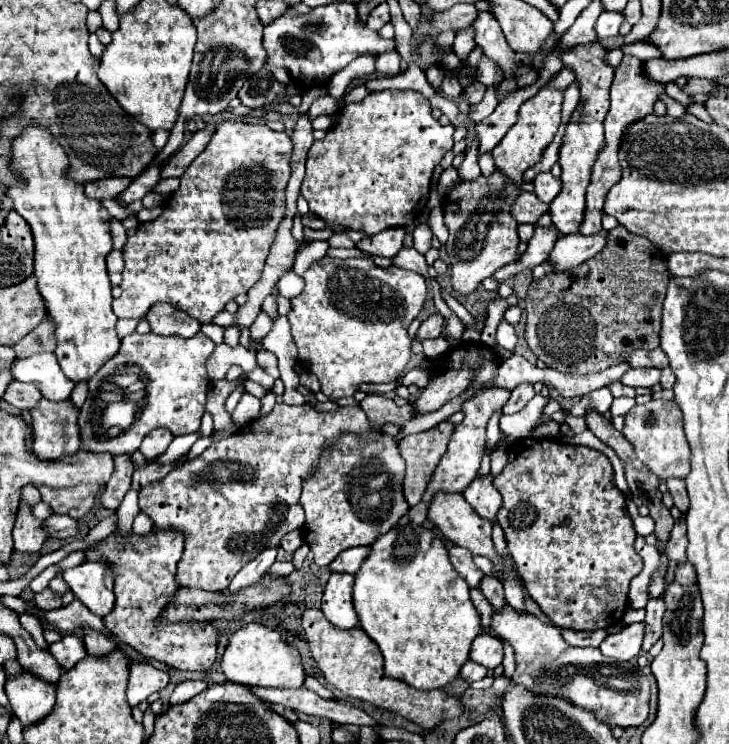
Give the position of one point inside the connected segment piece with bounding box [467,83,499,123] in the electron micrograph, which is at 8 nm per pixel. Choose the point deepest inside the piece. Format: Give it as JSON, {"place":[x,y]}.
{"place":[486,106]}

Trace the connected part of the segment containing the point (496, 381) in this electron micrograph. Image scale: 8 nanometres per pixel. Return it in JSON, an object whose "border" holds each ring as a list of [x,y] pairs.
{"border":[[[513,355],[511,359],[507,359],[505,363],[499,365],[497,375],[495,375],[487,385],[513,391],[513,389],[515,389],[519,383],[523,383],[523,381],[529,381],[529,383],[543,381],[543,375],[545,375],[543,369],[531,365],[525,357]]]}

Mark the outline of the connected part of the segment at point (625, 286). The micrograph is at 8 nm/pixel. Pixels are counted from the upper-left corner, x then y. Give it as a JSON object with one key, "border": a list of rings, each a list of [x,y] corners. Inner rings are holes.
{"border":[[[619,225],[613,231],[609,231],[609,239],[607,239],[605,249],[601,253],[597,253],[593,259],[587,259],[579,267],[573,267],[573,271],[561,271],[561,275],[547,273],[543,279],[537,279],[537,281],[533,281],[529,285],[527,297],[525,297],[525,303],[527,303],[527,333],[525,333],[527,345],[549,367],[553,367],[553,369],[557,369],[561,373],[569,373],[569,375],[599,373],[599,371],[603,371],[607,367],[613,367],[617,363],[623,363],[625,361],[625,355],[629,355],[635,349],[657,349],[659,347],[659,329],[661,329],[661,303],[663,303],[665,293],[667,293],[669,277],[671,275],[669,275],[669,271],[667,271],[667,267],[663,263],[663,253],[653,243],[649,243],[649,239],[645,239],[641,235],[633,235],[623,225]]]}

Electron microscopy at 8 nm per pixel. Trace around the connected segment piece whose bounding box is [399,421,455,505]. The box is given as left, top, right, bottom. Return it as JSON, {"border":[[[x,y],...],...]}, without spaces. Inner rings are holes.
{"border":[[[443,421],[429,431],[407,435],[399,441],[401,457],[407,461],[405,497],[409,505],[415,505],[417,497],[425,493],[437,461],[441,461],[441,457],[445,455],[445,449],[453,435],[453,427],[455,425],[451,421]]]}

